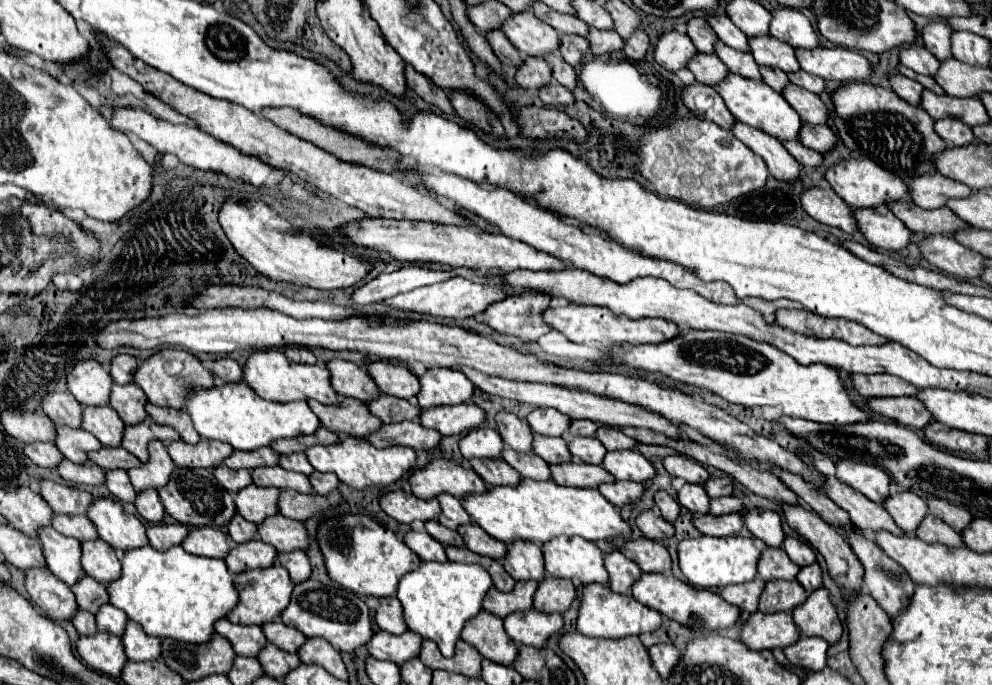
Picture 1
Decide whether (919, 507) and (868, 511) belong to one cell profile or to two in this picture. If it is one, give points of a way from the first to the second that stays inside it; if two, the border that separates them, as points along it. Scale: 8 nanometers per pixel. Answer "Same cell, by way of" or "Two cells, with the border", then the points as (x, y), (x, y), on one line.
Two cells, with the border (882, 504), (883, 508), (889, 512), (891, 518), (895, 521), (895, 524), (904, 533)

